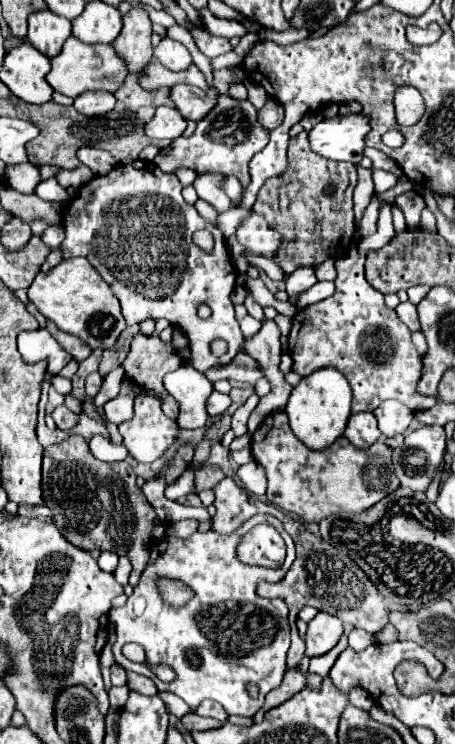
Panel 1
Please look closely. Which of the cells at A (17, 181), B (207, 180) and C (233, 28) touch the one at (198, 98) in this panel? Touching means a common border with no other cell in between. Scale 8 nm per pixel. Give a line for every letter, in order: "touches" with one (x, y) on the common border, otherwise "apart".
A: apart
B: apart
C: apart

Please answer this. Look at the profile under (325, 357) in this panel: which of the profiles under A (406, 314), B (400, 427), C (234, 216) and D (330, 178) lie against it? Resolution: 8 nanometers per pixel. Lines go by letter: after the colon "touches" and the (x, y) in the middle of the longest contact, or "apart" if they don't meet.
A: touches (401, 320)
B: touches (397, 401)
C: apart
D: touches (345, 252)

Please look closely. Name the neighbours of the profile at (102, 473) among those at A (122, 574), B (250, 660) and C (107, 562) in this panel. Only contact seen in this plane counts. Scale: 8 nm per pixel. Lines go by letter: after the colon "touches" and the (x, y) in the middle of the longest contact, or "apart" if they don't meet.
A: touches (130, 564)
B: touches (141, 574)
C: touches (112, 552)

